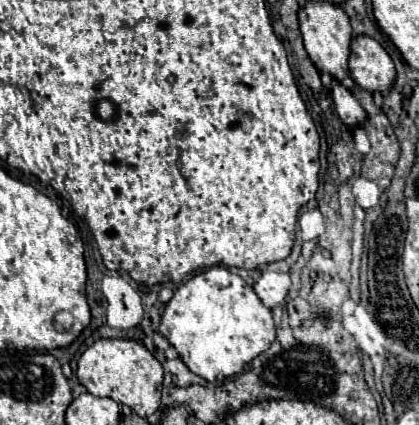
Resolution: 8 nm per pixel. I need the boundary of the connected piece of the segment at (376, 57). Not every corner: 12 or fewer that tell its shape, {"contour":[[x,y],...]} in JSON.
{"contour":[[370,36],[350,44],[350,78],[368,92],[388,92],[396,70]]}

